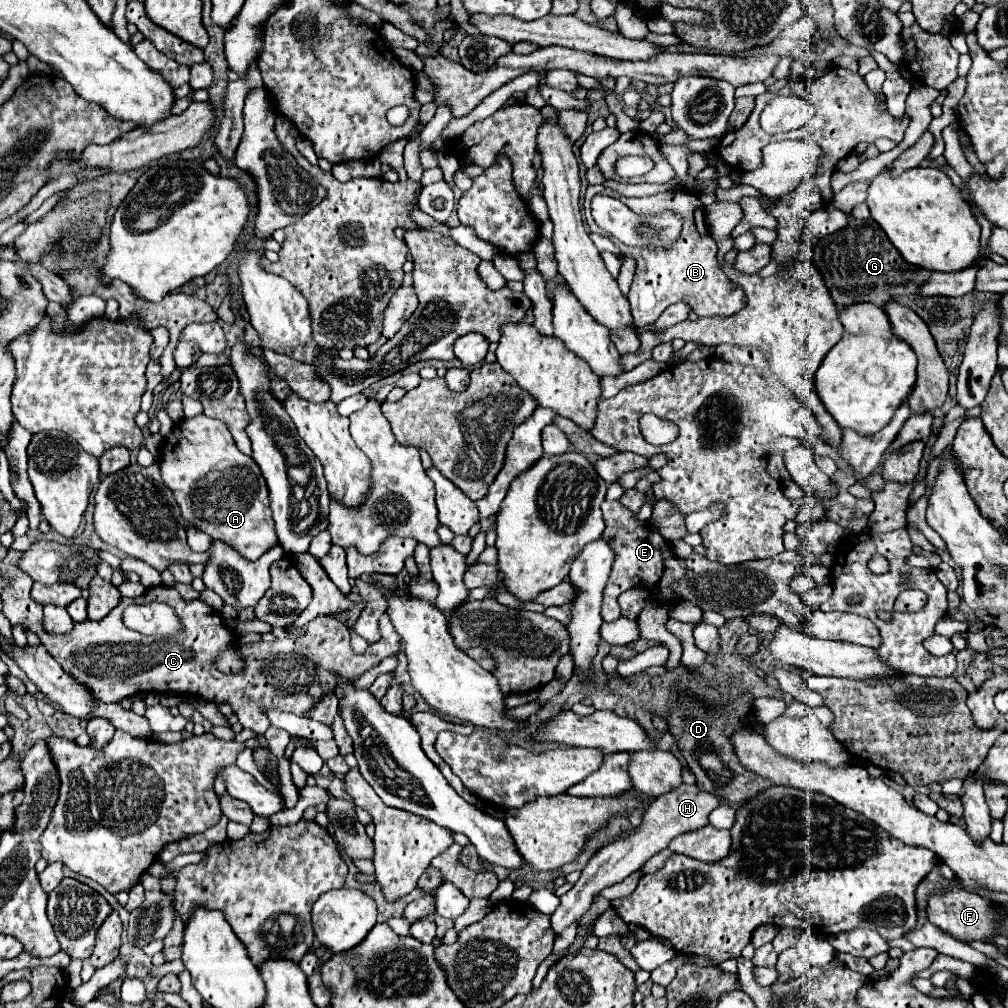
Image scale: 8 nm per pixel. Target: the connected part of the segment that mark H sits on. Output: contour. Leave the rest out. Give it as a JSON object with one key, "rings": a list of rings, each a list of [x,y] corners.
{"rings":[[[681,784],[673,792],[667,792],[665,796],[655,798],[647,806],[647,812],[645,812],[641,824],[635,828],[635,832],[631,836],[621,838],[621,840],[605,846],[603,850],[599,850],[591,858],[587,868],[583,870],[583,874],[581,874],[579,882],[573,886],[573,890],[567,892],[565,896],[561,896],[561,904],[557,908],[557,912],[551,916],[553,932],[561,934],[569,924],[579,920],[589,910],[589,906],[591,906],[593,898],[599,894],[599,890],[603,890],[611,884],[617,884],[617,882],[625,880],[629,874],[641,870],[641,866],[653,854],[665,850],[673,838],[677,838],[679,834],[693,832],[693,830],[699,830],[699,828],[707,826],[709,824],[709,814],[721,802],[723,802],[721,796],[715,796],[711,792],[705,792],[705,790],[699,790],[697,786],[687,786],[687,784]]]}

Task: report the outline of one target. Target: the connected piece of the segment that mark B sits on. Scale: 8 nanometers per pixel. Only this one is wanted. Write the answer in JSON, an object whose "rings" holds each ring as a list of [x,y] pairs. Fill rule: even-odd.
{"rings":[[[685,190],[671,192],[673,212],[683,218],[681,238],[673,244],[671,250],[645,250],[633,248],[633,258],[637,260],[635,280],[629,290],[629,304],[639,328],[653,324],[659,314],[679,300],[685,300],[697,316],[733,316],[745,306],[743,288],[731,286],[731,280],[719,270],[717,262],[717,244],[709,234],[703,220],[703,204],[697,196],[687,194]],[[697,210],[697,214],[695,214]]]}

